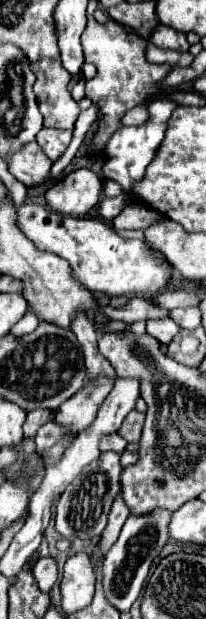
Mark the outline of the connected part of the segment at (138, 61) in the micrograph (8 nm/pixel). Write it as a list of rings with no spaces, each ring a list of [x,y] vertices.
[[[88,18],[88,26],[82,34],[82,48],[84,60],[92,62],[98,70],[92,80],[86,80],[86,96],[100,106],[100,130],[94,138],[94,146],[98,150],[102,150],[104,142],[112,136],[112,132],[116,132],[122,126],[120,118],[130,108],[146,102],[150,94],[162,92],[160,88],[156,88],[156,82],[160,82],[170,72],[170,66],[150,64],[146,60],[146,44],[148,42],[140,34],[124,28],[112,18],[108,18],[104,24],[96,22],[94,18]]]

